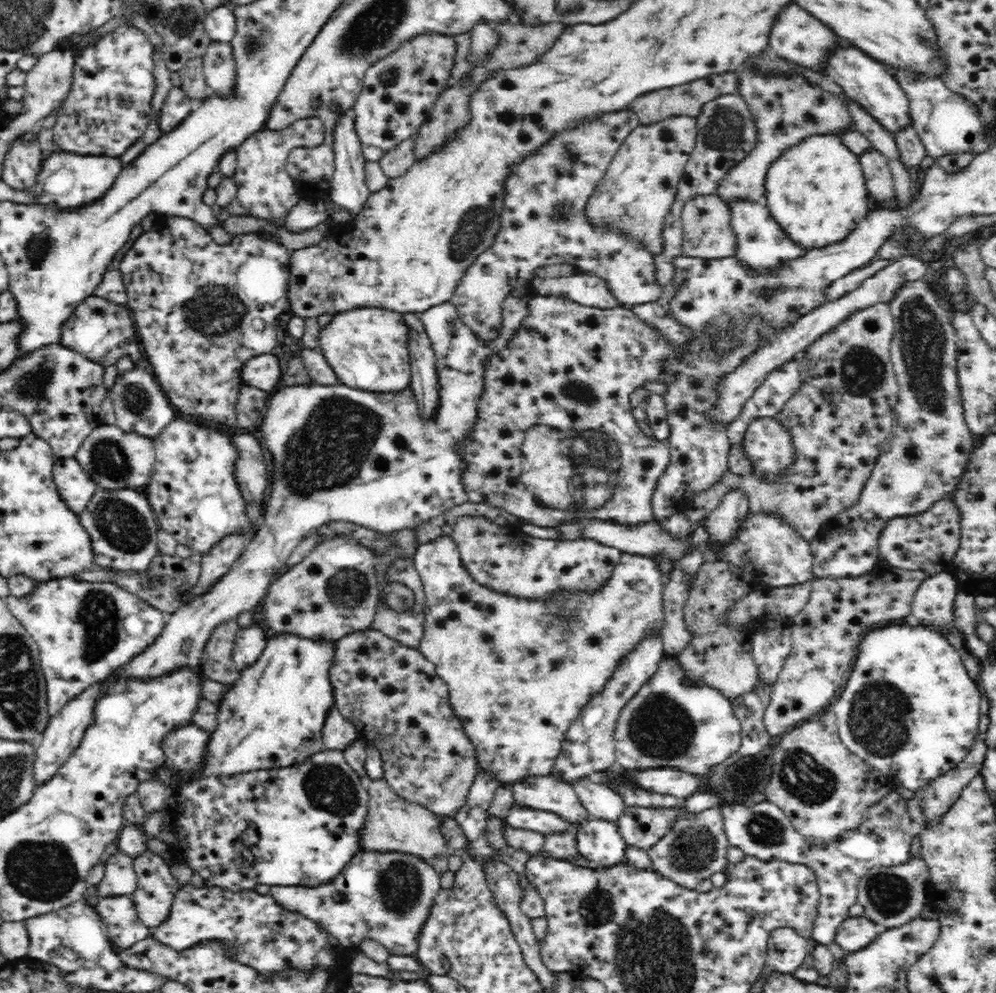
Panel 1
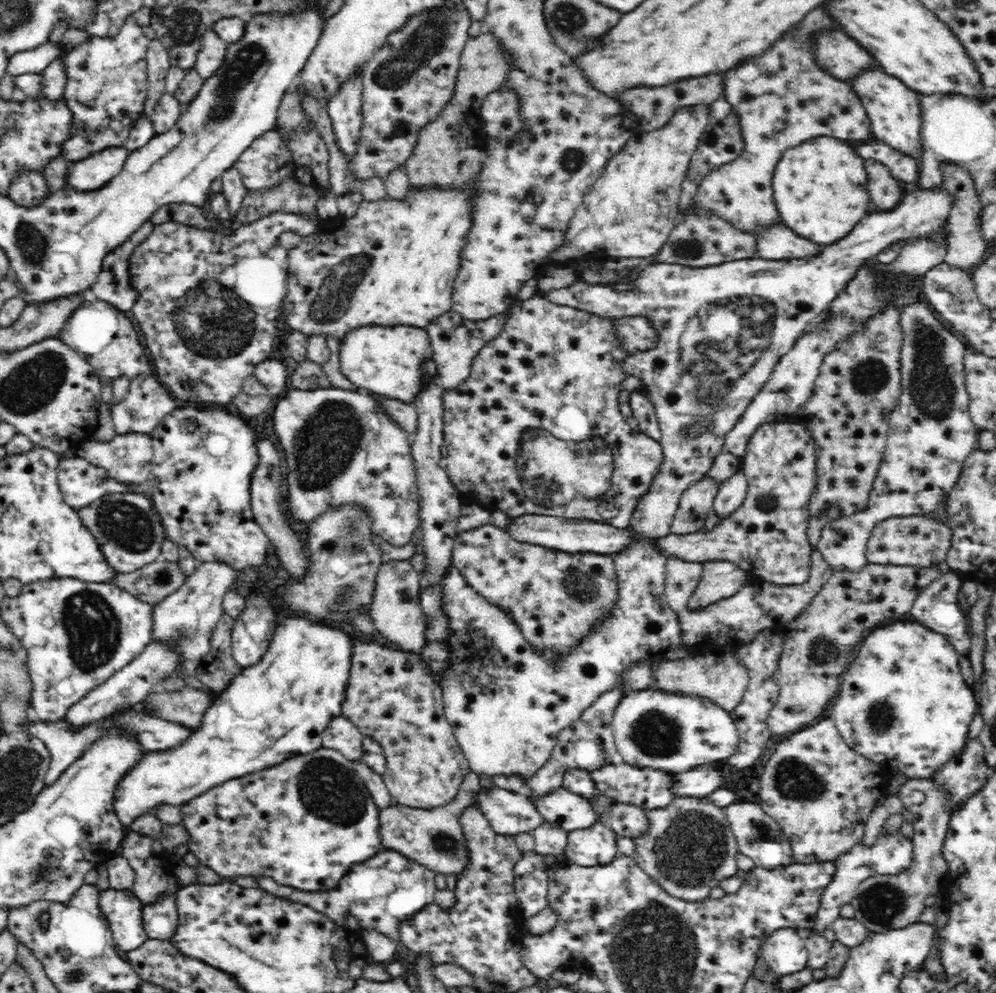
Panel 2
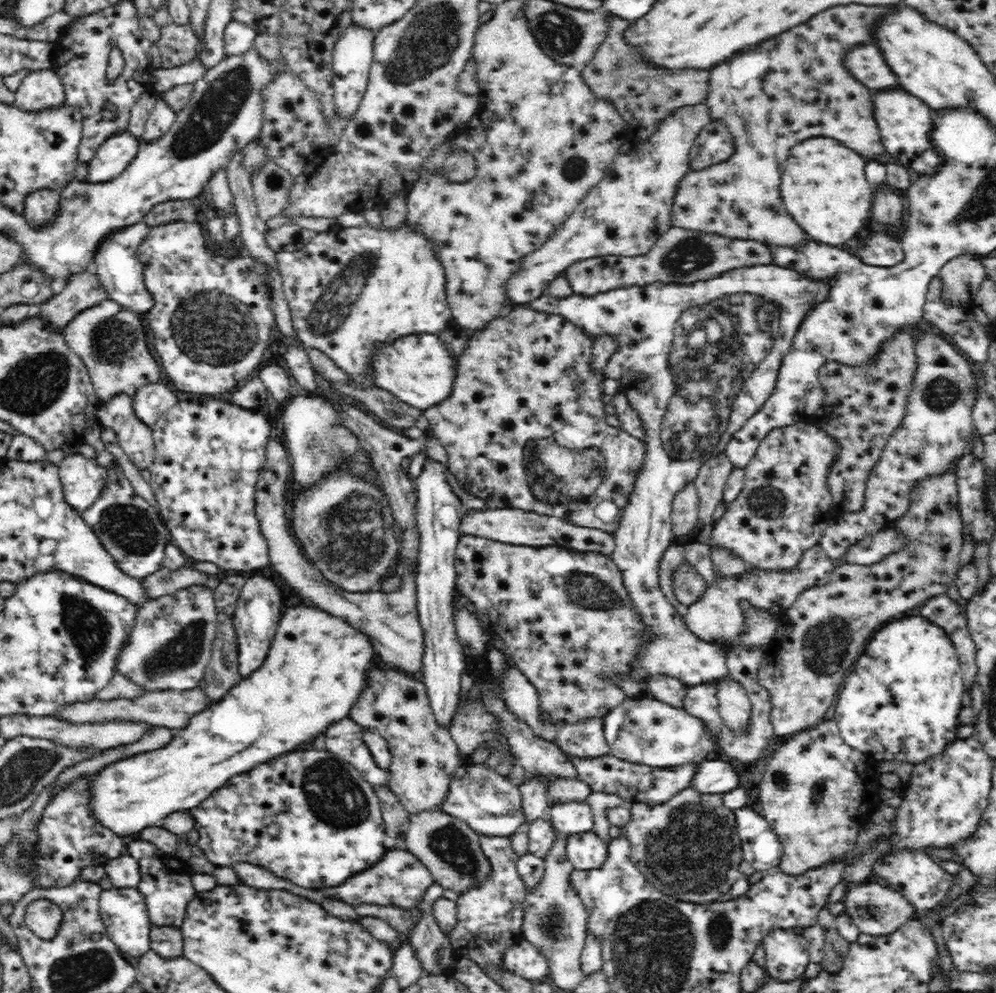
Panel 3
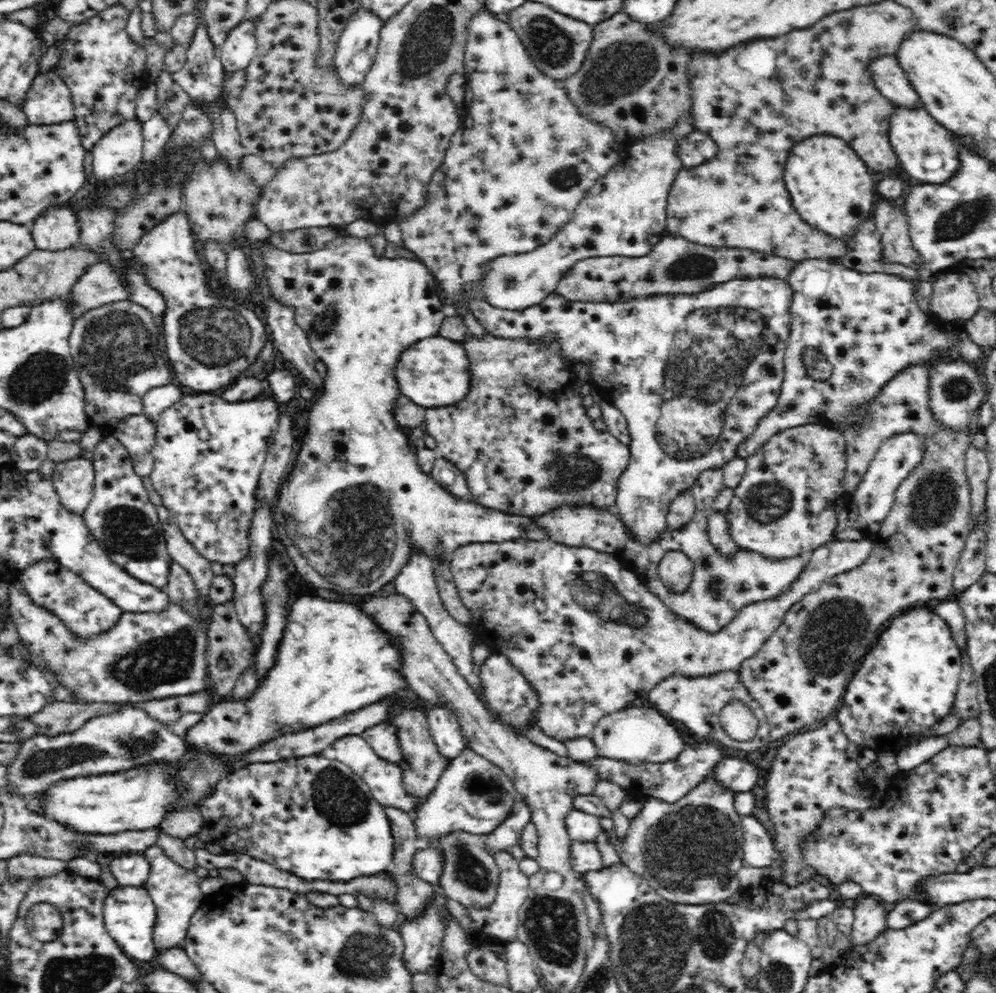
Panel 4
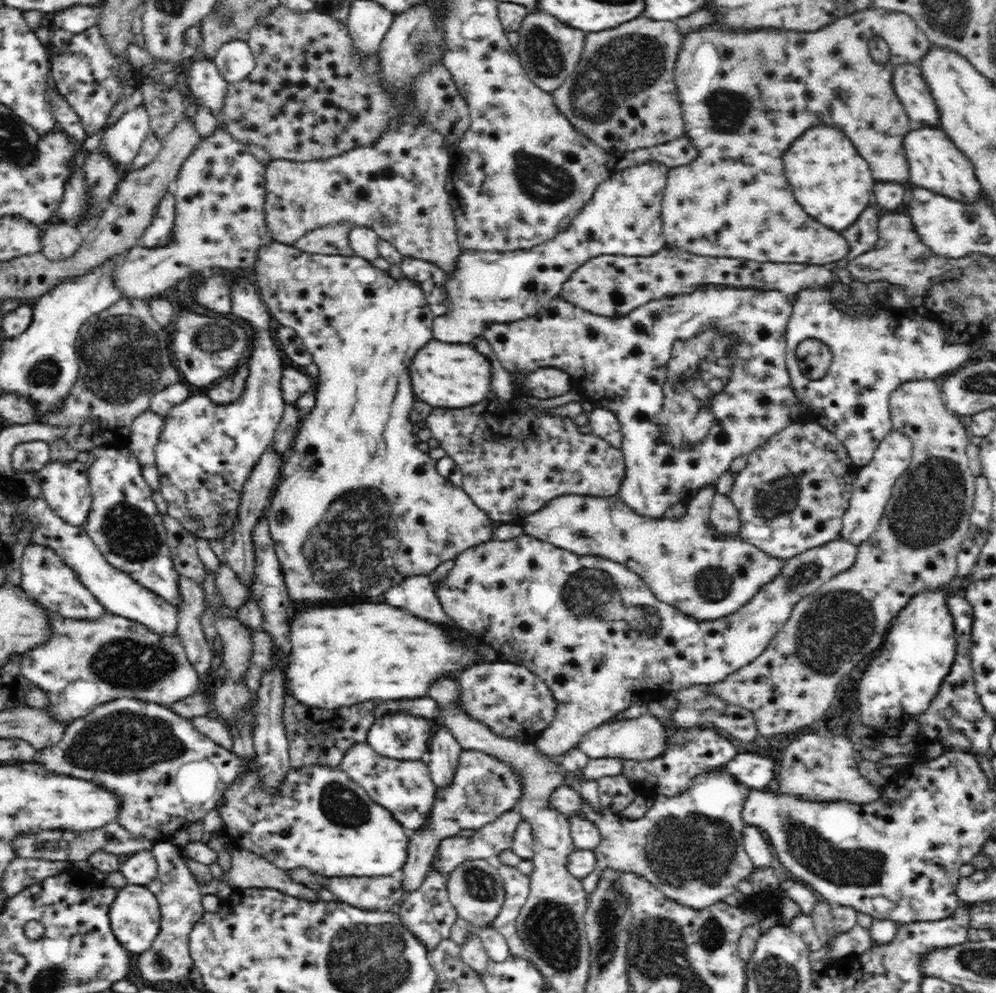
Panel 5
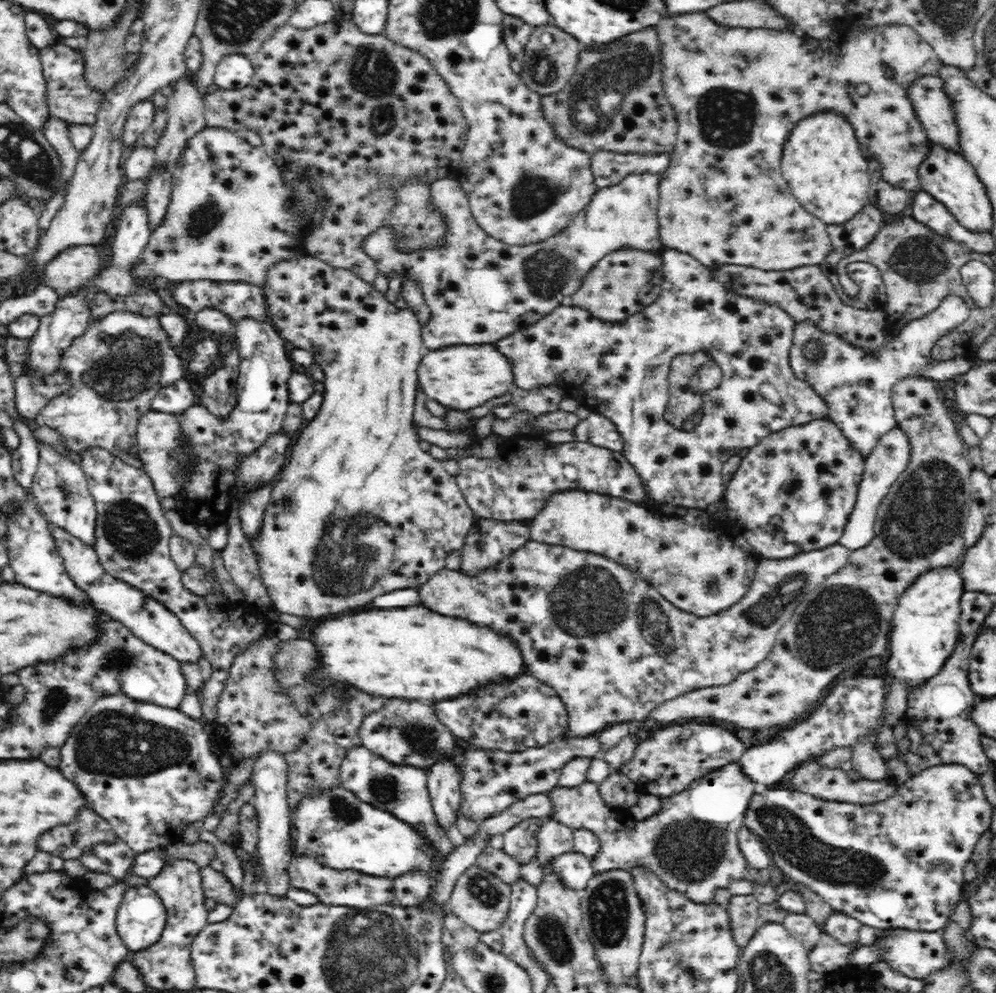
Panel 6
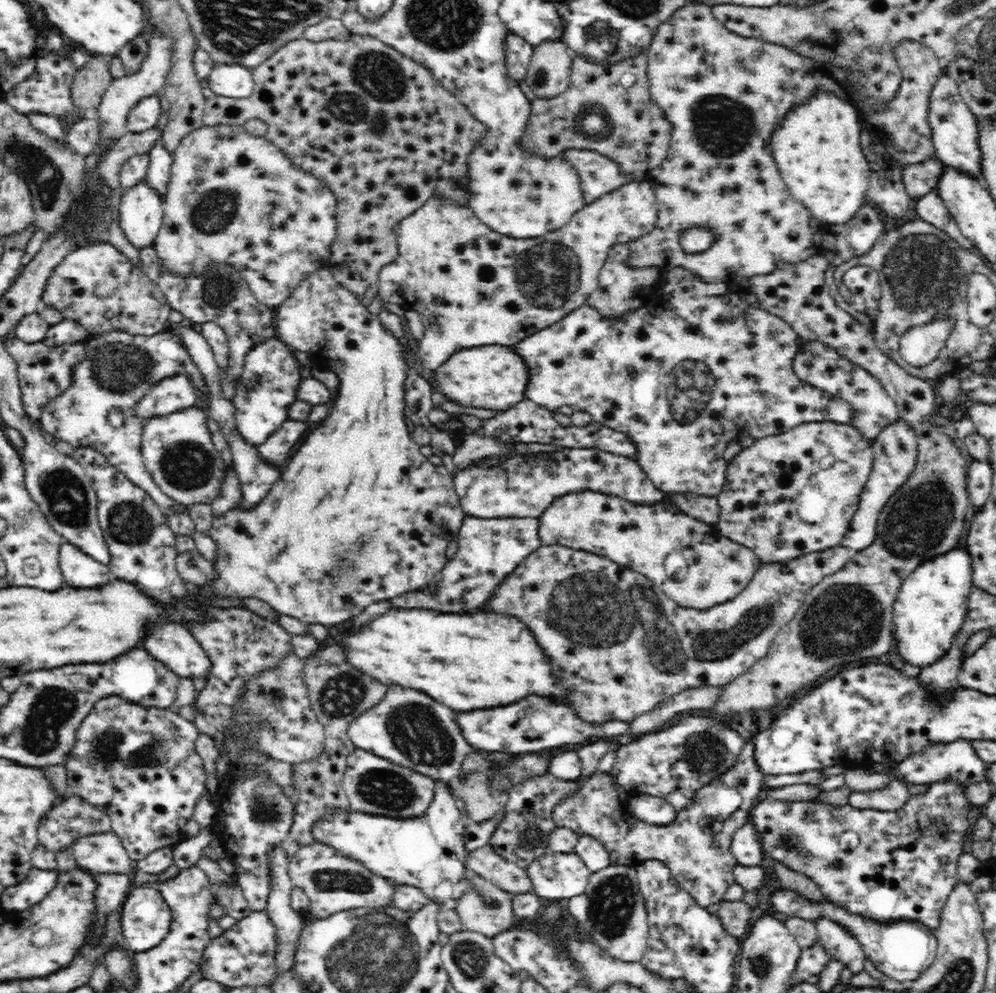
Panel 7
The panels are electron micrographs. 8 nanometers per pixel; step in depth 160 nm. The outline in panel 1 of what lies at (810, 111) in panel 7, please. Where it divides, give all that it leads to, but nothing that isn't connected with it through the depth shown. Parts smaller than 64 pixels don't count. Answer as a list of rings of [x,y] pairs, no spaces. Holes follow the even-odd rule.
[[[818,134],[803,138],[798,144],[787,148],[780,158],[776,158],[767,168],[764,181],[767,207],[775,222],[780,224],[786,236],[796,246],[820,249],[830,244],[838,244],[868,216],[868,192],[862,176],[862,168],[858,164],[857,155],[844,145],[839,135]]]

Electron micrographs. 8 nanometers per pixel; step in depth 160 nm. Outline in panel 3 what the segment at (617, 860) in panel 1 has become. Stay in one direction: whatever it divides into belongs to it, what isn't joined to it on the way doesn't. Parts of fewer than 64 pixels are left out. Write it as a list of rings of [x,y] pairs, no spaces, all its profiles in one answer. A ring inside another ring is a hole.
[[[593,830],[564,836],[567,859],[575,869],[600,868],[609,854],[609,844]]]

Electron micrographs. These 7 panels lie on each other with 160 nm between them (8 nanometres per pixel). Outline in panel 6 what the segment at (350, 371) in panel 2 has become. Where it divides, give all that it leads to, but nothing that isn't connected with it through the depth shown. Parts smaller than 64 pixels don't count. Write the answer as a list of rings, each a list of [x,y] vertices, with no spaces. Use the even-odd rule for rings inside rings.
[[[455,344],[424,352],[417,368],[420,390],[448,409],[472,410],[494,396],[515,390],[511,367],[494,344]]]

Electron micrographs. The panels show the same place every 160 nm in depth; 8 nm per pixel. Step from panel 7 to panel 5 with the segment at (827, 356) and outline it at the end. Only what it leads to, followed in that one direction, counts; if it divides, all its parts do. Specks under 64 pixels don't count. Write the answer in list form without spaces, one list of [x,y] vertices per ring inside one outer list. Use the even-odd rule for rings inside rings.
[[[834,277],[829,285],[816,285],[815,287],[801,288],[793,300],[793,311],[786,327],[786,364],[790,372],[790,386],[796,394],[799,406],[803,406],[803,413],[794,418],[794,422],[805,421],[819,423],[826,430],[833,432],[846,445],[846,450],[850,453],[850,458],[856,467],[863,467],[872,460],[874,451],[882,439],[888,434],[894,434],[891,427],[889,414],[889,396],[894,389],[907,385],[909,380],[932,379],[949,374],[960,368],[963,362],[970,359],[972,348],[970,344],[960,344],[960,342],[950,342],[948,332],[942,326],[934,323],[926,317],[916,313],[901,312],[899,308],[894,308],[888,304],[888,292],[878,292],[874,297],[872,306],[864,306],[854,300],[854,290],[850,284],[846,286],[844,282]],[[838,304],[855,306],[855,308],[867,308],[867,313],[858,311],[848,313],[846,309],[840,309]],[[816,338],[822,340],[834,360],[830,368],[832,378],[824,380],[808,380],[802,376],[796,360],[796,346],[800,340]]]

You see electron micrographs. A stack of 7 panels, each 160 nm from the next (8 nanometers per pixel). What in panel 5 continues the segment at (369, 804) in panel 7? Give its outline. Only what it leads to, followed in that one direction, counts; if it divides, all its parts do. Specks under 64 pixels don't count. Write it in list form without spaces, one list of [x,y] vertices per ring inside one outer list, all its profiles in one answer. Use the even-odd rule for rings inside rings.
[[[356,741],[347,748],[338,766],[346,771],[348,777],[365,788],[376,804],[391,812],[404,830],[410,832],[426,824],[436,785],[430,778],[425,758],[413,761],[394,760],[379,755],[367,742]],[[430,869],[420,886],[407,895],[398,912],[399,919],[405,928],[427,950],[428,954],[438,948],[438,944],[450,938],[450,930],[456,922],[457,912],[450,902],[447,888],[447,879]]]

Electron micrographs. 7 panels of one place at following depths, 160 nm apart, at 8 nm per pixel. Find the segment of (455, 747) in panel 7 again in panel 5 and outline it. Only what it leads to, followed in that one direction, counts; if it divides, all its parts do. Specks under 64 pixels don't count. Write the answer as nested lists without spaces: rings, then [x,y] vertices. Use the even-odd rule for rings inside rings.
[[[396,712],[376,719],[366,742],[382,756],[394,760],[420,760],[428,752],[431,727],[428,719]]]

